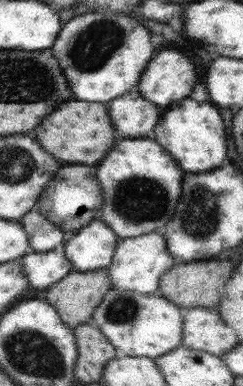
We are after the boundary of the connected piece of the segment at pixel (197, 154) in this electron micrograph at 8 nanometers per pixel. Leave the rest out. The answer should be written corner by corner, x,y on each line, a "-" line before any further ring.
189,97
173,102
173,105
168,105
165,111
160,111
157,123
155,123
152,129
152,139
169,153
184,173
196,174
211,171
219,167
221,161
226,157
225,152
227,148
225,143
227,143
227,135
225,135
225,127
221,122
217,109
211,107
209,103
195,101

